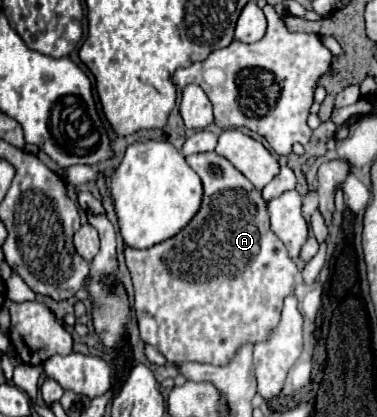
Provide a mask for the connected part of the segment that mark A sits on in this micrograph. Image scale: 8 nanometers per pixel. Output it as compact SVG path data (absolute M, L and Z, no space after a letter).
M216 152L192 154L186 156L186 162L198 172L204 184L200 212L180 234L166 242L146 250L126 248L126 264L136 292L136 318L140 338L158 348L170 364L226 364L240 344L256 344L264 340L268 332L272 332L276 320L280 320L284 296L294 290L298 268L288 256L282 240L270 228L262 194L242 172L238 172L224 156Z

